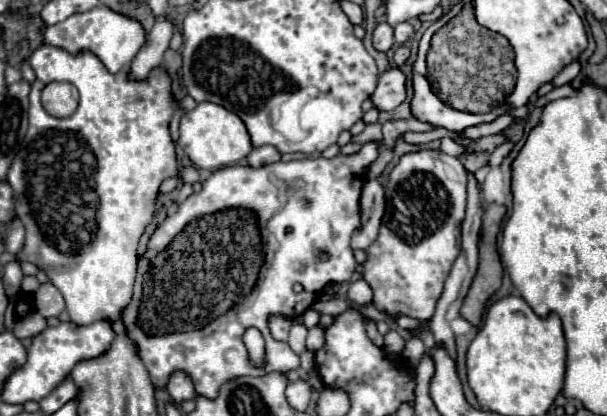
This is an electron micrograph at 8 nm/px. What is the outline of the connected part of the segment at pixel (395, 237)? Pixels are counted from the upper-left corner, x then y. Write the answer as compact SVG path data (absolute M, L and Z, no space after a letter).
M419 150L405 154L389 174L385 188L385 214L381 220L377 240L367 248L363 278L373 290L373 304L387 316L405 314L415 320L427 322L433 316L437 298L441 296L443 282L461 252L461 222L465 216L467 200L467 170L463 164L435 150Z

